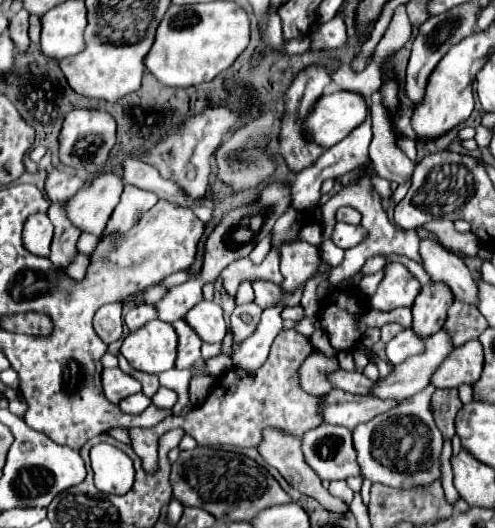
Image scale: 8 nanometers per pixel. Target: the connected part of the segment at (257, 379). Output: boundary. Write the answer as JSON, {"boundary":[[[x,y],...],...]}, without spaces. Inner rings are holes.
{"boundary":[[[283,328],[271,346],[267,362],[259,370],[247,372],[241,368],[231,368],[227,374],[215,380],[215,386],[207,394],[207,398],[199,406],[191,408],[189,414],[171,416],[159,426],[147,430],[131,430],[133,450],[141,456],[143,466],[147,466],[147,470],[155,470],[157,442],[163,436],[163,432],[173,428],[183,428],[185,434],[193,436],[199,446],[229,444],[241,448],[257,448],[261,444],[265,428],[277,428],[301,440],[305,432],[323,424],[323,396],[313,396],[305,392],[299,382],[299,366],[309,354],[309,338],[299,334],[297,330]]]}

